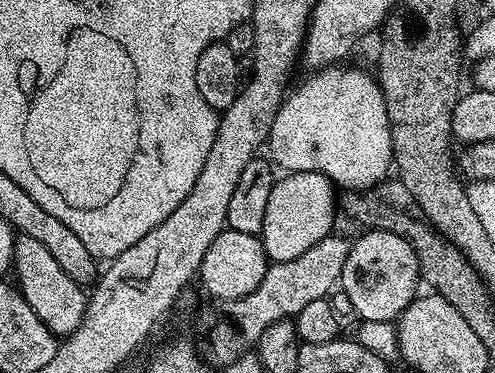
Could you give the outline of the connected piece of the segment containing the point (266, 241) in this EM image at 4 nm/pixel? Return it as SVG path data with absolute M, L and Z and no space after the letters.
M298 171L283 175L271 188L269 205L261 232L263 248L269 261L290 261L310 250L315 242L331 235L334 214L338 212L335 185L317 171Z

